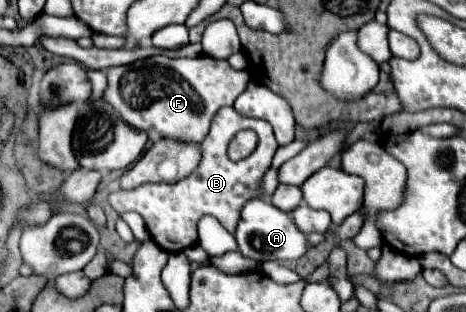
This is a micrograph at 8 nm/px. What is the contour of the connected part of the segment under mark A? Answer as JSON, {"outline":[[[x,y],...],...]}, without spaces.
{"outline":[[[255,198],[245,204],[241,210],[241,220],[235,232],[239,252],[243,256],[255,258],[257,262],[267,262],[267,260],[297,260],[301,258],[309,244],[307,244],[307,234],[299,232],[299,228],[293,224],[293,218],[289,212],[281,212],[277,206],[273,206],[267,200]]]}

